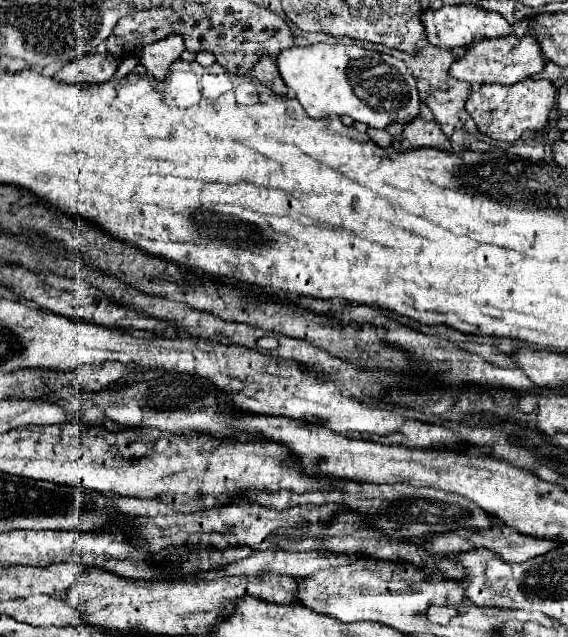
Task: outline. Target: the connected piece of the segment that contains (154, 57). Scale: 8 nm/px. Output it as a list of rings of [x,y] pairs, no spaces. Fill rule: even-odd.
[[[169,35],[167,39],[161,39],[159,43],[153,43],[151,47],[145,47],[139,63],[145,65],[147,71],[157,81],[165,81],[169,67],[181,57],[183,51],[185,51],[183,39],[179,39],[179,35]]]

